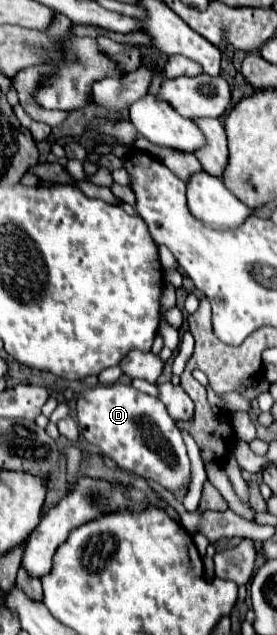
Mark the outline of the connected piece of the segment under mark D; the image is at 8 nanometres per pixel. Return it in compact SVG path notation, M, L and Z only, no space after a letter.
M123 383L97 385L79 393L77 417L81 435L95 443L121 469L139 473L145 479L153 479L157 485L169 491L189 485L191 475L185 441L165 405L157 397L145 395Z

